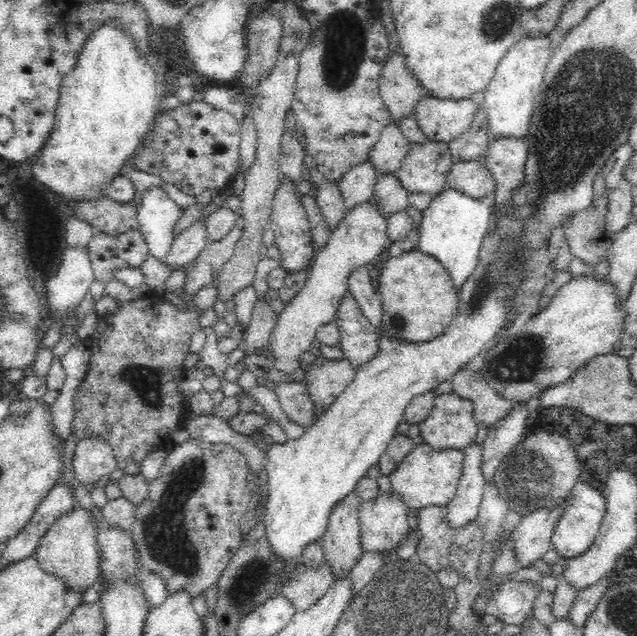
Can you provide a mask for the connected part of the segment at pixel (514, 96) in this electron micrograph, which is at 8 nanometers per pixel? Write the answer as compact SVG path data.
M521 36L501 59L493 79L482 91L483 109L487 114L487 122L489 122L489 137L498 135L521 137L527 133L533 115L535 97L541 91L547 61L551 59L552 54L553 49L551 49L549 36Z

